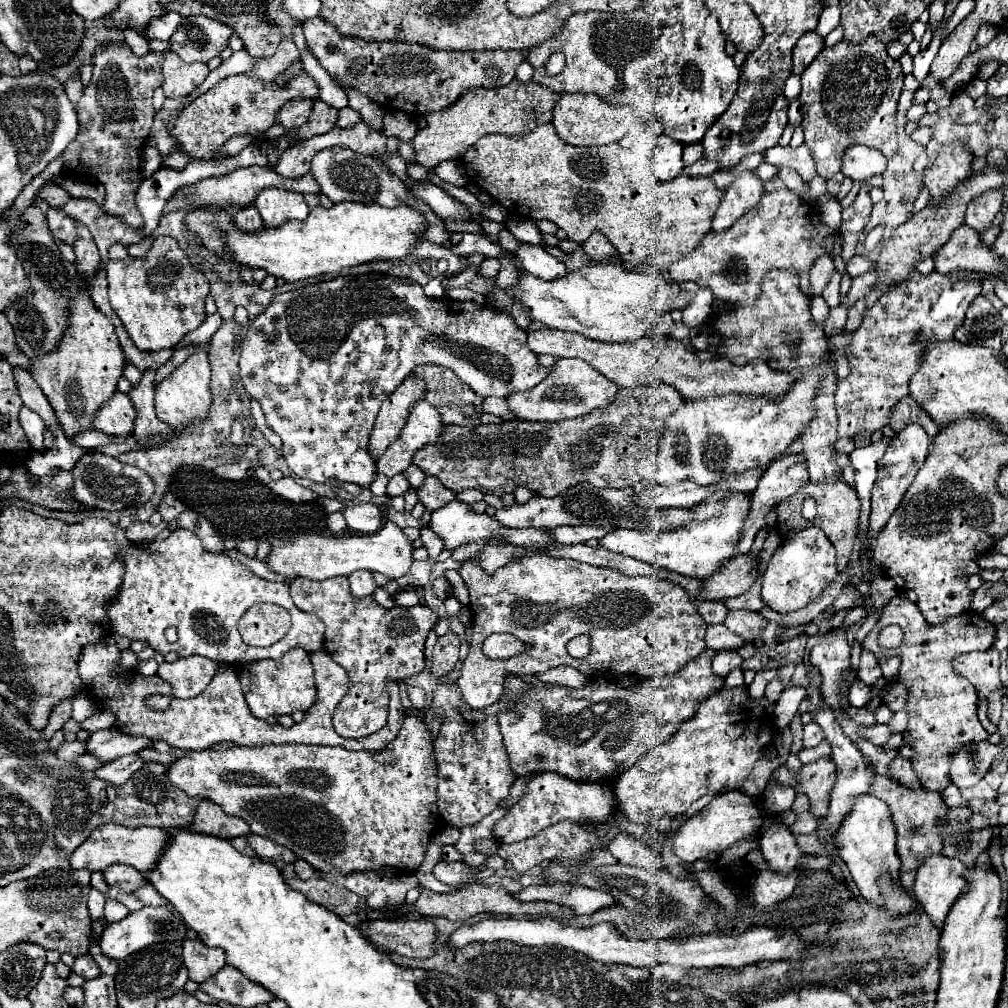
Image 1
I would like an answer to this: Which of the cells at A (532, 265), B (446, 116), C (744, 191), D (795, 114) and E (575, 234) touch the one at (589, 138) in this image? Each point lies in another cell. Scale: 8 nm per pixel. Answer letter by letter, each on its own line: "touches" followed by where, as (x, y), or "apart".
A: apart
B: touches (553, 107)
C: apart
D: apart
E: touches (597, 145)

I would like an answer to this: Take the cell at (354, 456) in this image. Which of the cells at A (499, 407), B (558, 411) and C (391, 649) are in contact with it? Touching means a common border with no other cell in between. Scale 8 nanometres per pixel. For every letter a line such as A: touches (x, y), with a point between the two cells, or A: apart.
A: touches (494, 396)
B: touches (530, 387)
C: apart

